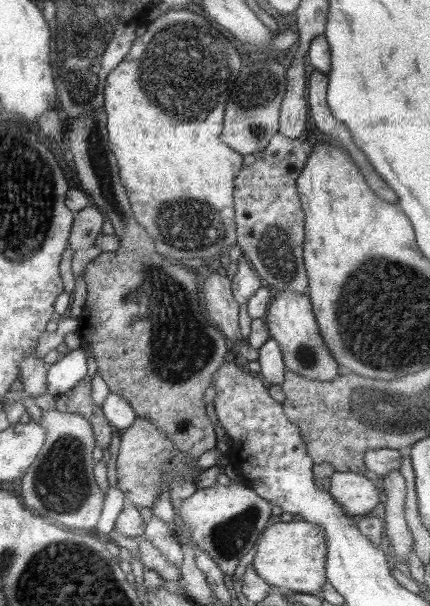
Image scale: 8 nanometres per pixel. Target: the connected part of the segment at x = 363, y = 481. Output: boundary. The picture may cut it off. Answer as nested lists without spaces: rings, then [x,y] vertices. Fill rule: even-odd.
[[[334,471],[326,482],[328,494],[353,518],[366,516],[378,504],[375,479],[370,475]]]

